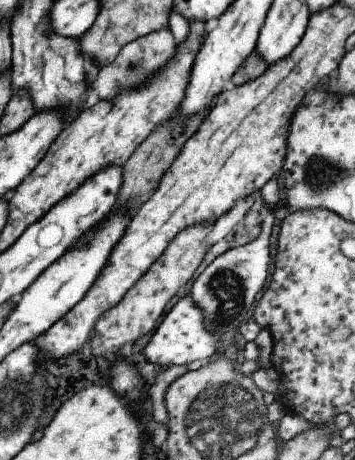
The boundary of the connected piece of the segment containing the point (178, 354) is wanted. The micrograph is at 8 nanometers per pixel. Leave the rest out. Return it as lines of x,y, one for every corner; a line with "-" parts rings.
183,297
161,318
159,326
146,343
141,353
147,362
147,371
167,366
181,364
185,366
193,360
205,360
213,354
215,341
219,338
208,333
202,325
202,314
200,308
195,306
190,297

